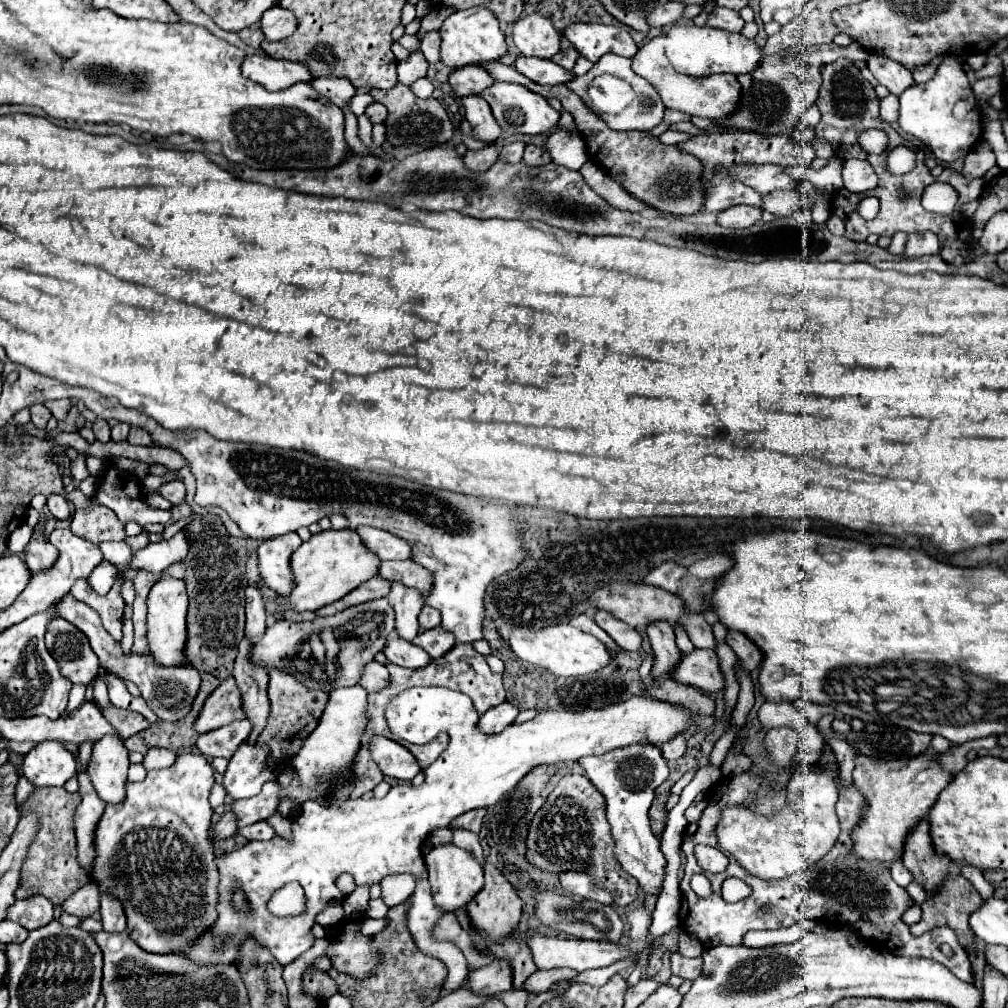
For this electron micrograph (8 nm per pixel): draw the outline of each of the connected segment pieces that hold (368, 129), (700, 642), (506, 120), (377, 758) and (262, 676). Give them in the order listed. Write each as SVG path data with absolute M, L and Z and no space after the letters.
M365 114L359 116L358 120L358 136L365 146L372 146L372 124Z
M612 583L612 585L606 585L602 589L596 589L590 599L592 599L596 609L610 611L616 619L622 619L624 623L628 623L630 627L634 627L638 631L646 629L654 621L668 621L670 625L682 625L686 629L690 641L698 649L714 649L716 647L712 627L706 623L704 615L688 611L682 597L678 597L674 593L668 593L664 589L658 589L658 587L652 587L652 585L642 585L642 583L636 583L636 585L632 585L632 583Z
M496 81L492 87L488 87L486 91L482 91L482 97L490 105L490 109L492 109L494 117L496 117L498 125L502 127L502 131L506 131L510 135L516 135L516 133L544 135L552 127L556 127L558 119L560 119L560 113L556 109L552 109L542 95L536 95L536 93L528 91L526 87L516 85L516 83Z
M374 735L368 747L370 747L370 755L374 763L386 777L400 779L400 781L412 781L420 773L420 767L414 755L400 743Z
M244 637L240 643L240 653L236 657L232 675L242 691L242 707L246 719L254 723L254 731L250 733L248 743L256 743L270 713L270 699L268 699L266 667L258 667L258 663L250 663L250 647L252 641Z

